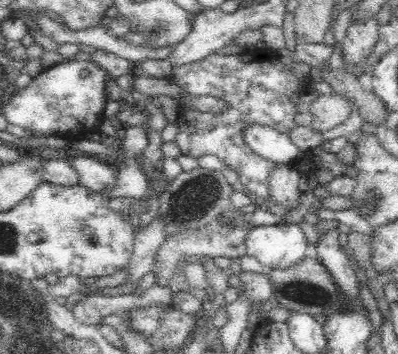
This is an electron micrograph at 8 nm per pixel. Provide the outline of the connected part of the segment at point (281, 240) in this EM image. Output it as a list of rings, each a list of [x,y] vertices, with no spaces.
[[[300,224],[254,225],[245,239],[246,254],[260,261],[265,270],[288,268],[307,256],[311,248]]]

